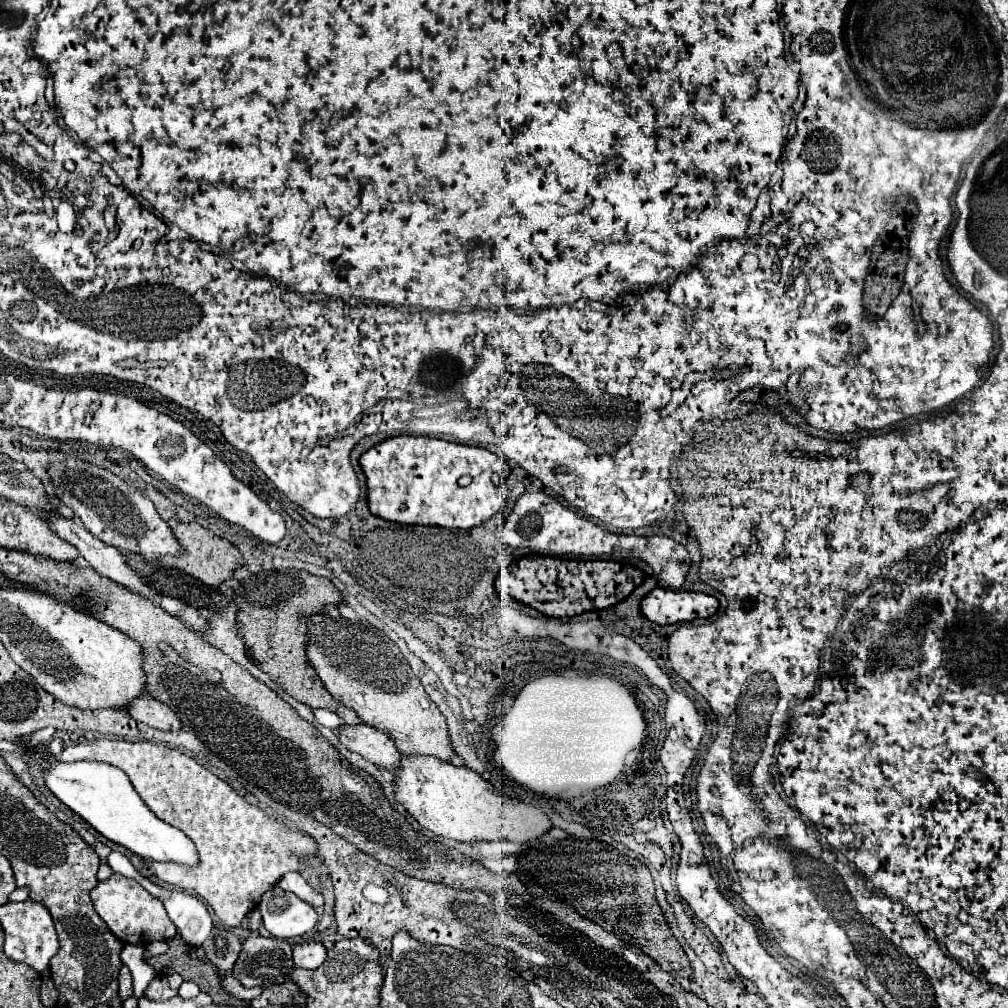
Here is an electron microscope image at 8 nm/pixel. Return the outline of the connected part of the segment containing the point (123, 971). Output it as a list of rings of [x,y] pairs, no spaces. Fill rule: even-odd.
[[[121,967],[119,976],[119,990],[118,994],[122,999],[128,999],[132,995],[132,975],[128,971],[128,967]]]

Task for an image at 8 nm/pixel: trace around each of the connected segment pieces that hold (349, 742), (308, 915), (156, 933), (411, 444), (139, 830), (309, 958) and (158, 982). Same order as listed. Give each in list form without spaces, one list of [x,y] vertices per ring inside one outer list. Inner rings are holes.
[[[358,723],[358,725],[342,725],[336,735],[348,751],[362,755],[364,759],[372,761],[378,767],[396,771],[400,751],[396,751],[396,745],[386,733],[368,727],[366,723]]]
[[[278,885],[264,893],[260,901],[262,923],[272,937],[290,939],[314,929],[318,915],[314,907],[298,899],[294,893],[280,889]]]
[[[114,873],[108,881],[98,883],[90,895],[94,901],[96,913],[104,919],[110,931],[124,943],[148,945],[152,941],[164,941],[176,935],[176,927],[172,925],[170,917],[166,915],[164,905],[156,901],[148,891],[144,891],[144,887],[140,887],[136,881],[128,877]]]
[[[390,437],[360,457],[360,467],[366,475],[368,487],[368,509],[372,515],[396,521],[402,525],[424,525],[424,527],[448,527],[448,529],[472,529],[488,521],[498,513],[506,501],[504,479],[510,475],[510,467],[492,451],[482,447],[470,447],[460,443],[450,443],[444,439],[430,437]],[[470,475],[472,483],[468,487],[458,487],[458,477]]]
[[[50,726],[38,729],[36,733],[30,733],[28,737],[20,739],[24,747],[26,765],[34,765],[42,769],[44,785],[52,791],[54,797],[58,797],[68,809],[72,809],[86,823],[90,823],[100,835],[104,835],[106,839],[118,845],[124,845],[138,857],[156,859],[156,861],[178,861],[184,865],[198,863],[198,851],[194,843],[180,829],[160,821],[148,809],[148,805],[140,801],[140,795],[132,789],[132,783],[128,781],[128,775],[124,775],[120,769],[108,763],[96,763],[96,761],[62,763],[54,759],[46,751],[44,741],[48,741],[55,732],[56,729]]]
[[[310,941],[310,943],[298,943],[294,945],[294,967],[300,969],[316,969],[322,965],[322,961],[326,959],[326,949],[322,943]]]
[[[156,975],[152,979],[152,983],[148,985],[148,989],[146,989],[146,997],[154,999],[154,1001],[168,1001],[168,999],[172,999],[176,995],[178,995],[176,989],[170,989],[170,985],[168,985],[164,975]]]

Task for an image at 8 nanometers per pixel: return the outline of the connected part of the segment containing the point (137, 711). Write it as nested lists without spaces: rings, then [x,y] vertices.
[[[140,695],[136,697],[136,701],[132,701],[132,705],[128,705],[126,713],[130,717],[134,717],[136,721],[154,727],[154,729],[162,729],[162,731],[176,731],[180,729],[180,719],[160,701],[156,701],[150,695]]]

